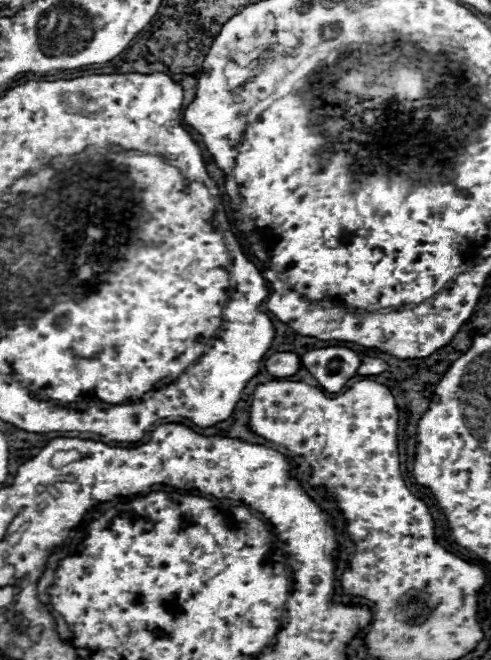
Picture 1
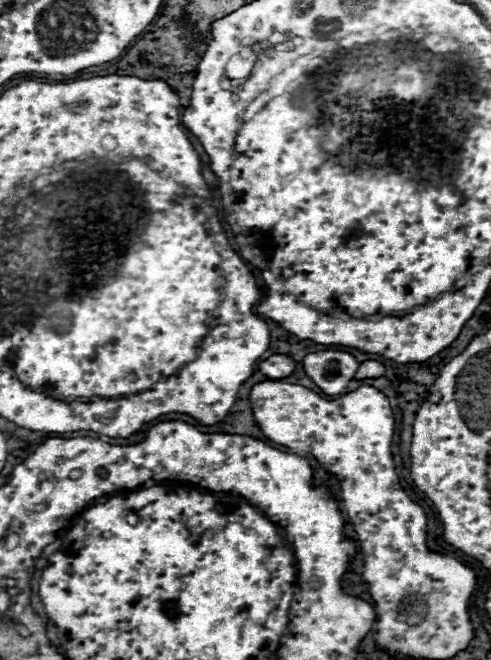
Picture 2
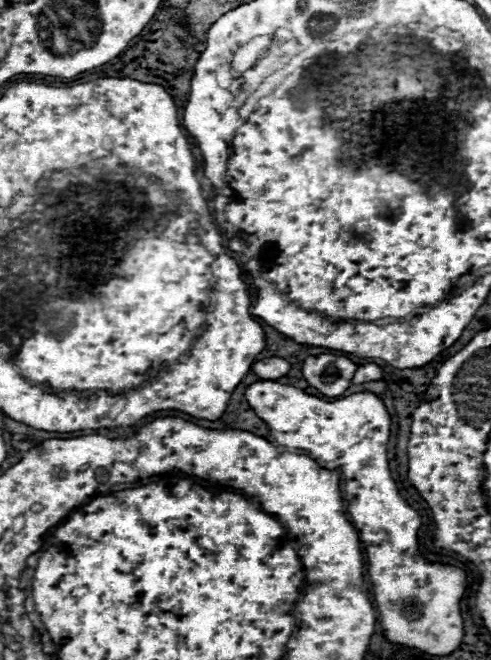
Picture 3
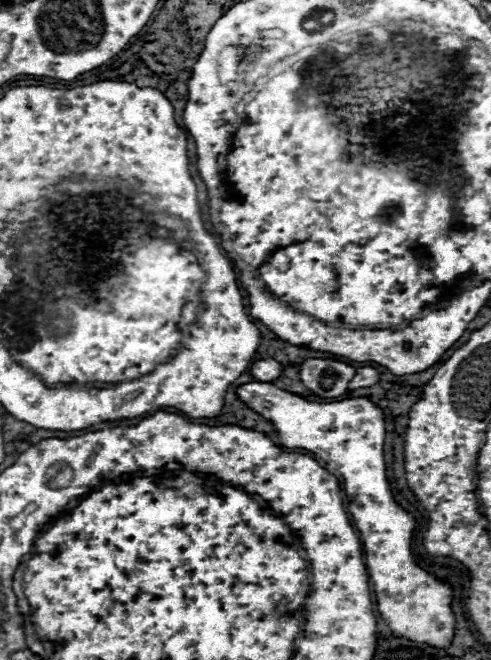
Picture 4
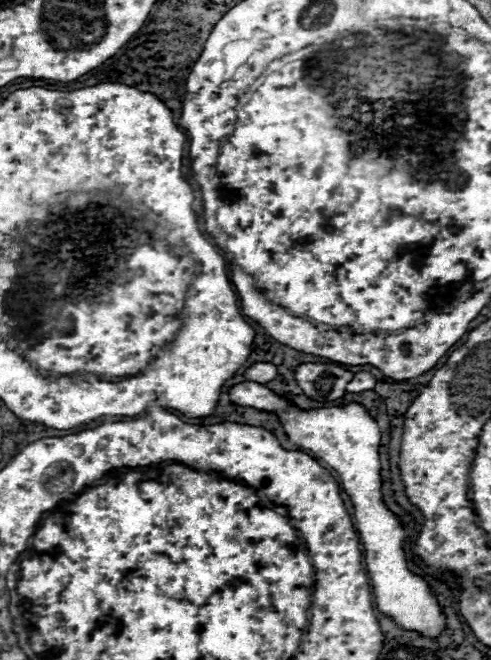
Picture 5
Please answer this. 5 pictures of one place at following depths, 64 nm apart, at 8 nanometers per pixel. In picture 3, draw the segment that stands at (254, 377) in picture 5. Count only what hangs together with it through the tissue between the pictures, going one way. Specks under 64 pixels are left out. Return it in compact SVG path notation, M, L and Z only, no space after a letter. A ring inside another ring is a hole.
M274 356L274 358L264 358L264 360L256 362L252 366L252 370L256 376L260 376L260 380L276 380L290 370L290 364L286 360Z

